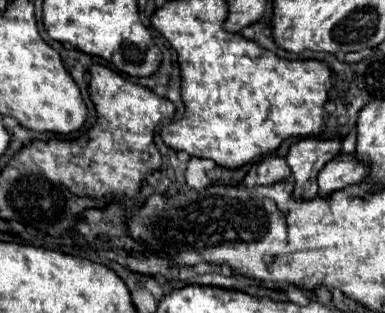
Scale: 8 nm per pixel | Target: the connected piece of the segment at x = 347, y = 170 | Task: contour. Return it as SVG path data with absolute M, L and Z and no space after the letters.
M338 154L318 174L318 196L328 198L332 192L364 180L364 168L352 160L352 154Z

